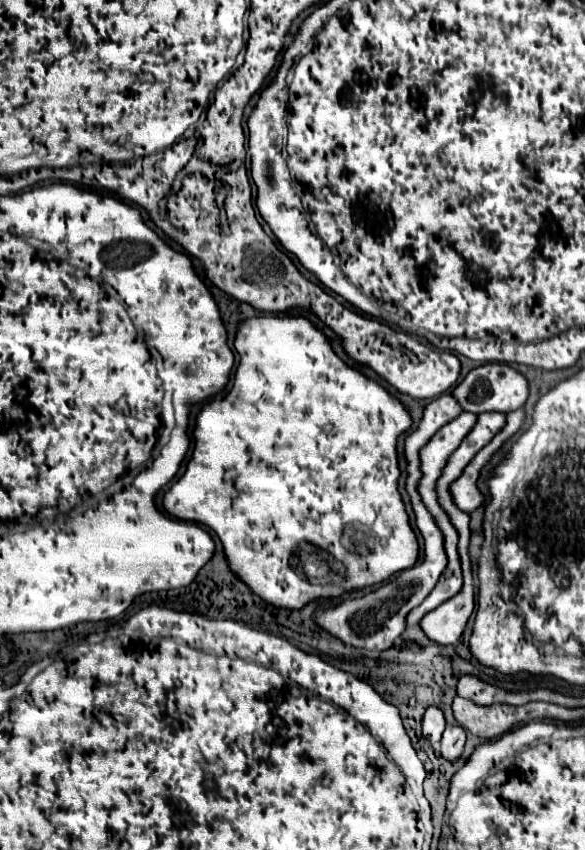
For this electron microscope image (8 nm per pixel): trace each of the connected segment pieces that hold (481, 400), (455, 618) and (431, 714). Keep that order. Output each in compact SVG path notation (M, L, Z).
M483 364L473 368L457 386L455 390L451 390L451 396L457 400L457 404L461 406L463 412L473 412L473 414L481 414L481 412L513 412L517 408L521 408L527 400L529 388L527 388L527 380L513 370L509 364Z
M465 538L465 544L459 540L461 552L459 552L459 562L461 562L461 570L463 570L463 588L451 596L449 600L445 600L443 604L439 604L435 610L427 612L419 626L423 630L423 634L439 644L439 646L453 646L461 634L463 628L473 612L473 578L471 578L471 564L469 564L469 554L467 554L467 546L469 546L469 538Z
M435 706L427 708L425 716L423 716L423 736L435 744L441 740L441 734L445 730L445 718L443 718L443 712Z

